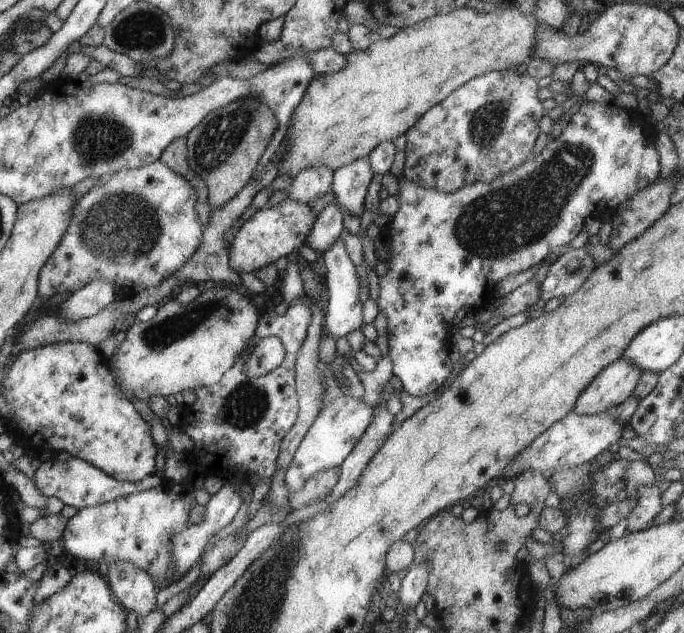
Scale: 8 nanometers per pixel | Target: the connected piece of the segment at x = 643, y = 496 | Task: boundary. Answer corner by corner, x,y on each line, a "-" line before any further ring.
643,485
636,490
635,494
637,495
635,508
627,517
627,531
629,533
648,529
662,511
661,498
664,493
660,488

